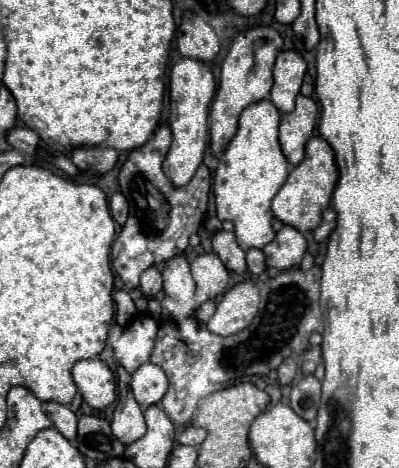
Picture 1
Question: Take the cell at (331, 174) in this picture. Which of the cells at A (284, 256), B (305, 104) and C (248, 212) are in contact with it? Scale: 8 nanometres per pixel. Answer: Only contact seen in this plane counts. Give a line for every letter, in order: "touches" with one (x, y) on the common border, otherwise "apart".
A: touches (295, 228)
B: touches (304, 151)
C: touches (276, 194)

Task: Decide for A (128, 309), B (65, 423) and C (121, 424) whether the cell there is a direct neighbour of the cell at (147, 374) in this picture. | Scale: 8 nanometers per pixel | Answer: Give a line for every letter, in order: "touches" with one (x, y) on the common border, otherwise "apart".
A: apart
B: apart
C: touches (134, 398)

